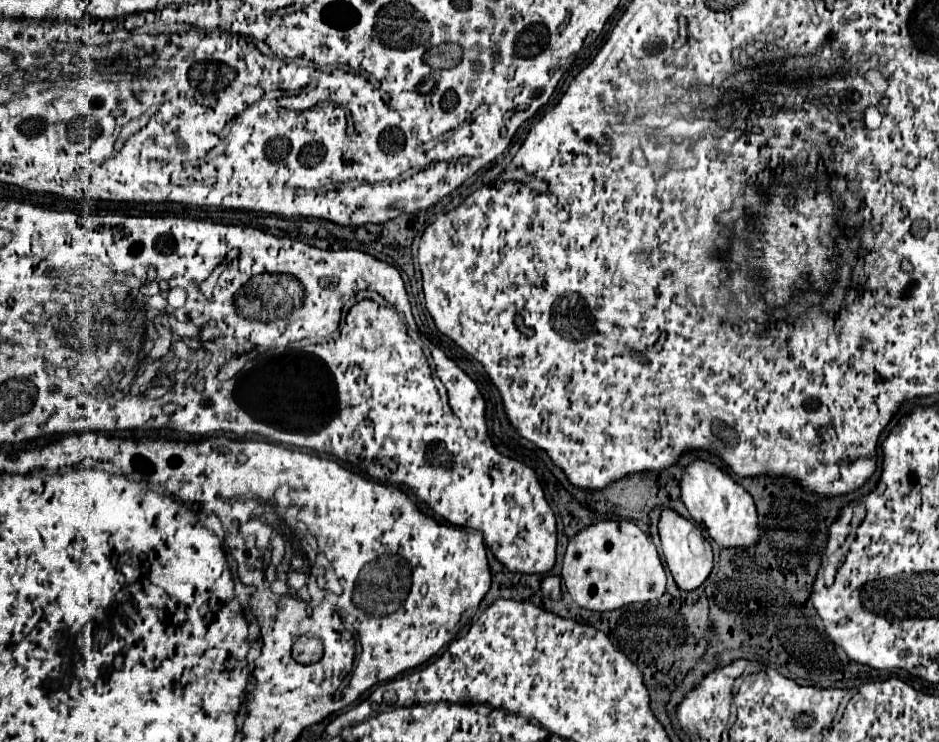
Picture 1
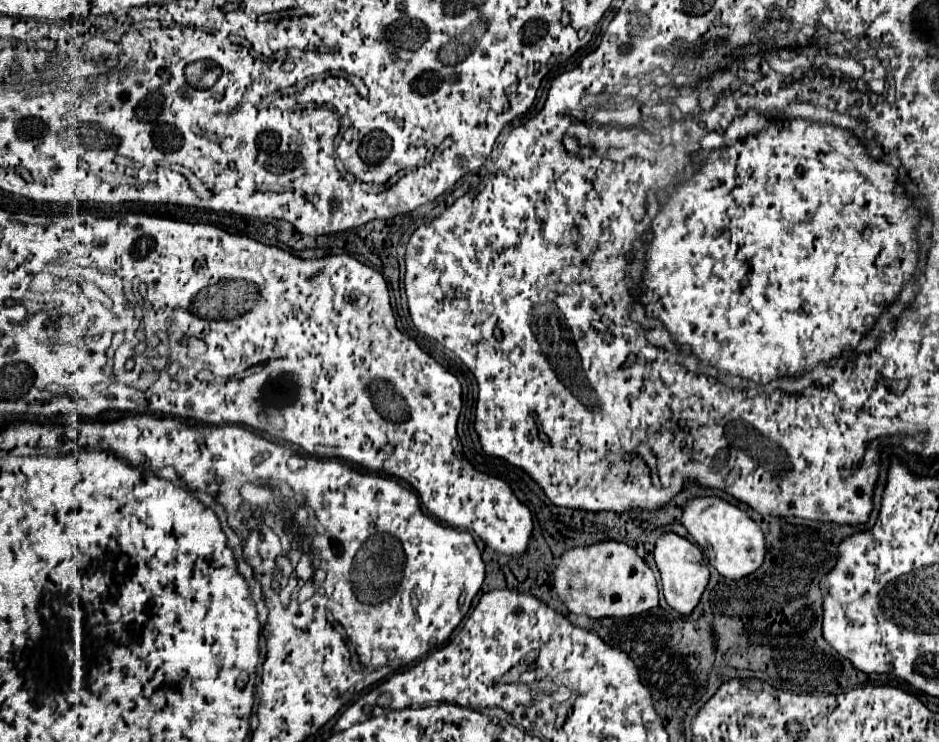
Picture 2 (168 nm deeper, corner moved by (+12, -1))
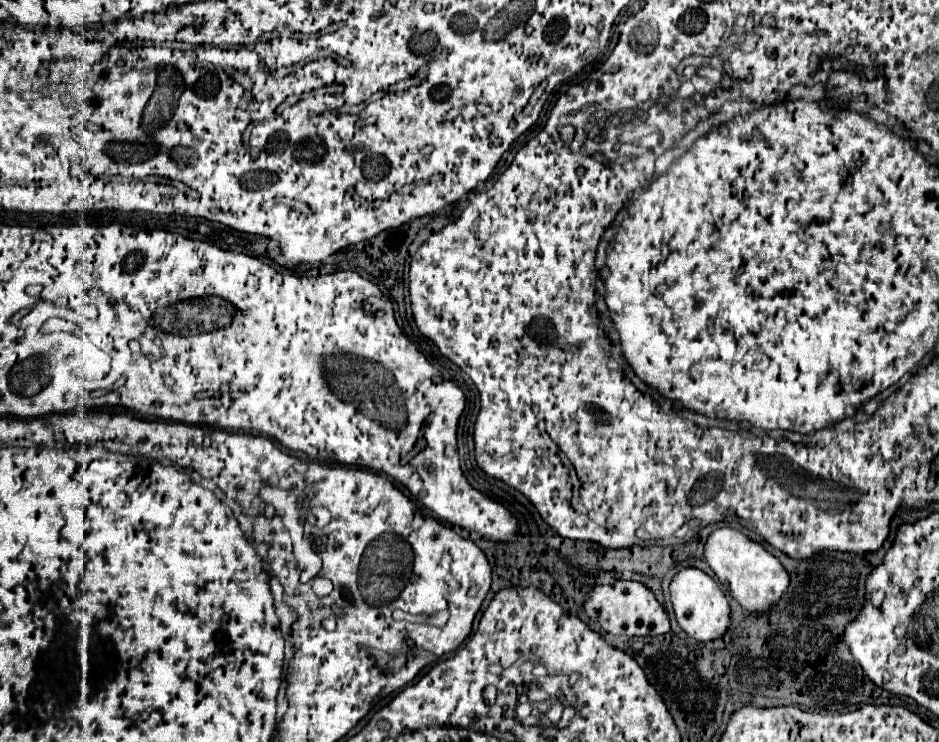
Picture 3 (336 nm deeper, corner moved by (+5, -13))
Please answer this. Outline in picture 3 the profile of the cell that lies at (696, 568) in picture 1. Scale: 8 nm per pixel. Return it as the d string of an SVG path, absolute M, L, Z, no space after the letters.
M693 566L681 568L673 576L669 592L671 592L671 604L675 610L677 622L691 638L695 638L697 642L709 642L709 640L721 638L727 632L729 604L727 604L725 594L719 590L717 582L711 576L707 576L705 572L701 572L699 568L693 568Z

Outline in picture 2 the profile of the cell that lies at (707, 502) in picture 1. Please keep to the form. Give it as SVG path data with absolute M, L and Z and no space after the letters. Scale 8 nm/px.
M708 496L690 500L682 514L682 526L702 548L704 556L718 570L718 574L728 580L740 580L748 574L754 574L764 564L766 540L760 526L738 506L732 506L722 498Z

